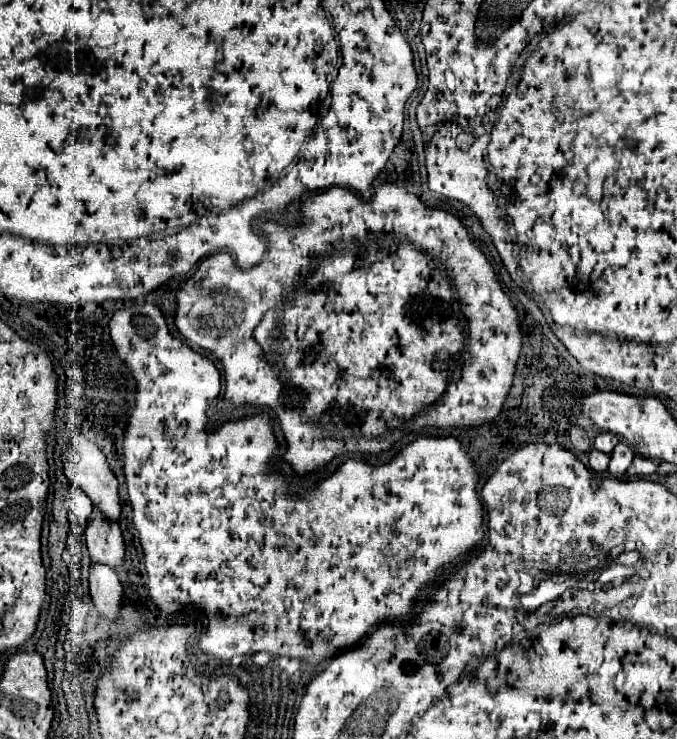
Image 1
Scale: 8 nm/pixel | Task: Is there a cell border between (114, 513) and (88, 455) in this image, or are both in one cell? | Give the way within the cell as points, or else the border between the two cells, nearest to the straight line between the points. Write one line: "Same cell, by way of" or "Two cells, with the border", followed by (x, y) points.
Same cell, by way of (98, 484)

